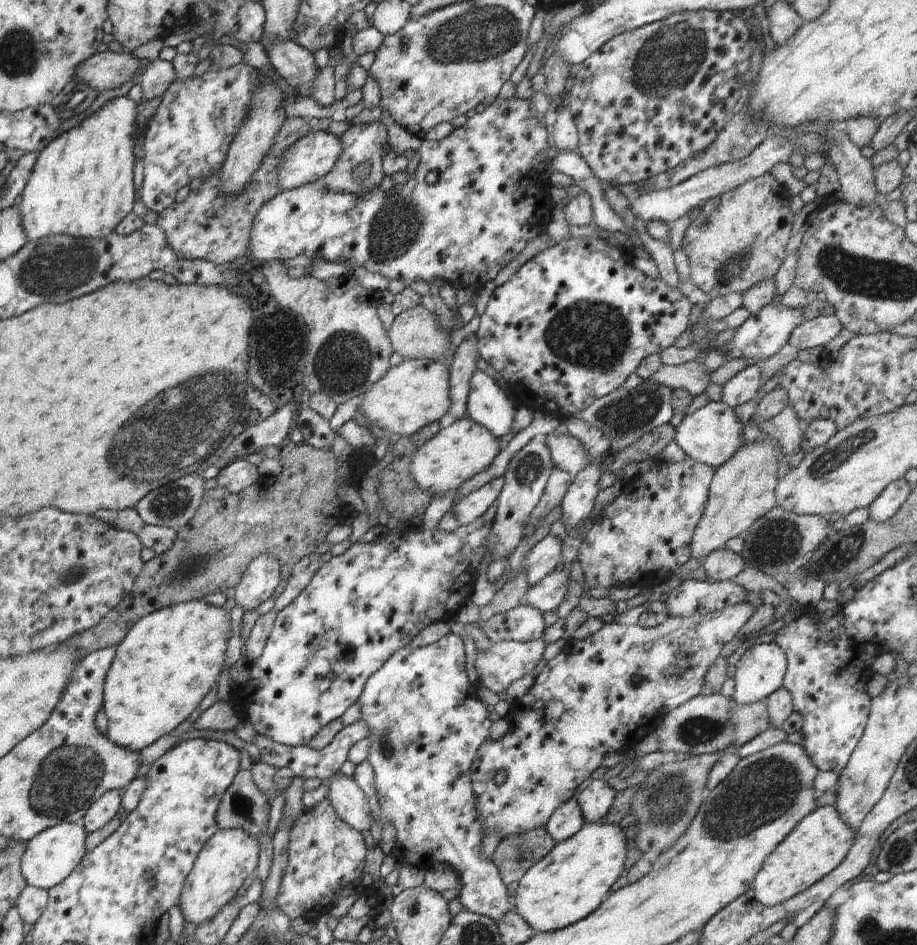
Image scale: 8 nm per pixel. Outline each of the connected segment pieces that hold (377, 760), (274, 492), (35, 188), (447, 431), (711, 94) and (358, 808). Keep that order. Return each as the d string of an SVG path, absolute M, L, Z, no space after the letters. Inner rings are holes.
M448 633L437 642L431 643L421 648L410 648L410 645L397 650L377 670L364 685L362 694L357 700L361 708L361 718L369 728L368 740L371 742L369 748L368 762L372 765L375 772L375 786L378 794L379 804L381 808L381 819L384 823L390 823L395 828L395 842L391 856L399 864L412 865L416 867L428 867L429 865L439 862L450 865L460 877L462 888L459 897L464 909L471 913L476 913L498 922L502 917L515 908L515 898L508 895L506 885L500 878L499 870L488 859L483 857L483 824L477 820L477 810L475 806L475 794L473 793L470 769L473 758L476 756L477 750L482 743L490 736L490 726L492 722L488 719L489 713L484 705L476 696L476 685L471 685L468 680L465 669L466 655L463 638L454 633Z
M289 440L280 448L278 458L283 466L283 471L278 476L262 475L252 486L236 494L220 487L204 491L198 510L186 526L177 530L176 540L170 550L145 562L134 581L132 592L96 626L70 637L66 644L76 647L82 656L106 647L116 647L122 642L129 628L151 612L188 600L203 599L207 594L225 592L228 588L236 588L246 567L258 555L275 556L281 566L281 579L288 580L291 568L300 559L312 557L316 547L326 540L326 535L331 528L334 528L336 524L344 524L347 518L356 512L351 504L348 504L347 499L338 496L335 488L345 484L358 490L361 480L377 463L372 452L370 456L366 455L363 459L360 452L355 450L355 456L351 454L348 459L351 475L347 480L346 477L341 478L338 473L342 463L334 459L332 450L317 449L304 442L296 444Z
M126 95L113 98L86 116L80 124L52 139L39 152L23 190L23 200L18 205L21 223L29 241L50 235L103 239L132 212L136 190L133 179L133 136L137 110L137 104Z
M466 417L455 420L416 450L411 462L413 479L431 496L456 490L473 476L484 472L501 451L501 445L501 440L472 419Z
M688 11L667 16L659 21L641 26L640 28L623 32L605 42L596 52L593 52L584 62L570 68L575 73L574 83L570 88L568 105L579 132L579 147L577 151L586 161L596 178L603 183L640 184L660 173L672 170L682 161L694 158L697 152L702 152L710 146L725 123L739 109L741 99L746 94L749 84L750 55L753 53L750 40L753 35L748 24L748 16L738 16L732 11Z
M344 774L334 776L327 797L336 814L348 826L361 833L370 831L370 824L372 824L370 803L352 777Z

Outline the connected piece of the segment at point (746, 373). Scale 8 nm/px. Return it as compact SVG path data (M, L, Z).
M760 364L749 365L722 386L722 397L726 406L736 408L756 397L762 386Z

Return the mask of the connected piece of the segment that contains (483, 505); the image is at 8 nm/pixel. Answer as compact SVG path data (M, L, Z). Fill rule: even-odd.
M504 477L494 479L482 488L471 492L467 497L461 498L456 505L452 505L452 511L460 525L467 525L480 519L481 516L497 502L498 495L505 483Z

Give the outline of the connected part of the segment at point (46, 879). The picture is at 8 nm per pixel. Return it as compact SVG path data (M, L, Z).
M61 822L30 839L21 856L21 873L28 885L50 890L61 883L80 864L86 854L84 841L88 833L79 823Z

